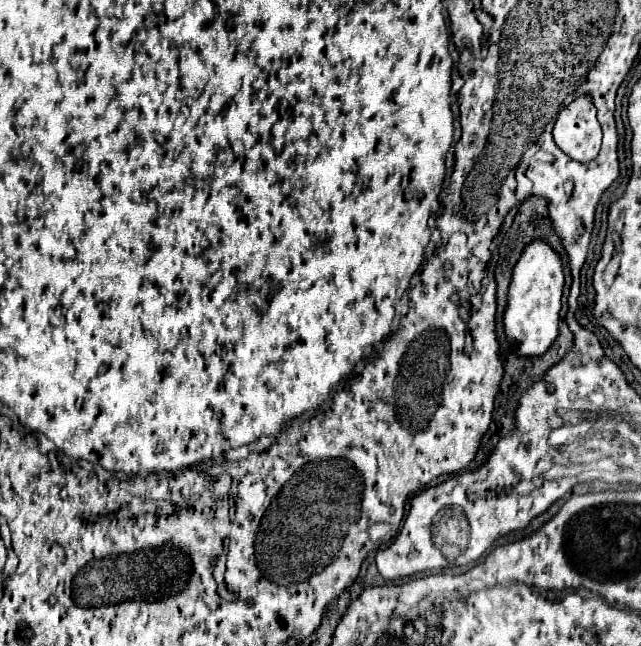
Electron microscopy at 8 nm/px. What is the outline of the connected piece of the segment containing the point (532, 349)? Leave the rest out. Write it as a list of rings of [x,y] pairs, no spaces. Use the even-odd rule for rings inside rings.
[[[543,240],[531,242],[529,246],[525,246],[521,258],[517,260],[511,272],[507,308],[503,312],[503,328],[517,356],[537,358],[549,350],[549,346],[557,338],[561,296],[563,296],[563,268],[559,254]]]

